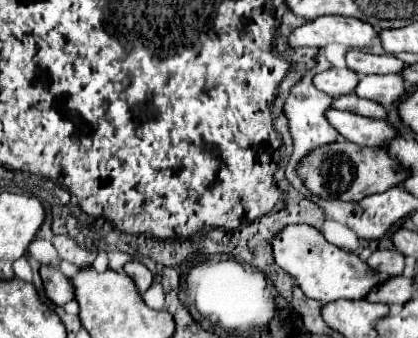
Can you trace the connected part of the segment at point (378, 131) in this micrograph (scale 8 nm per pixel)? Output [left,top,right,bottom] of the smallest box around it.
[325,109,395,147]

